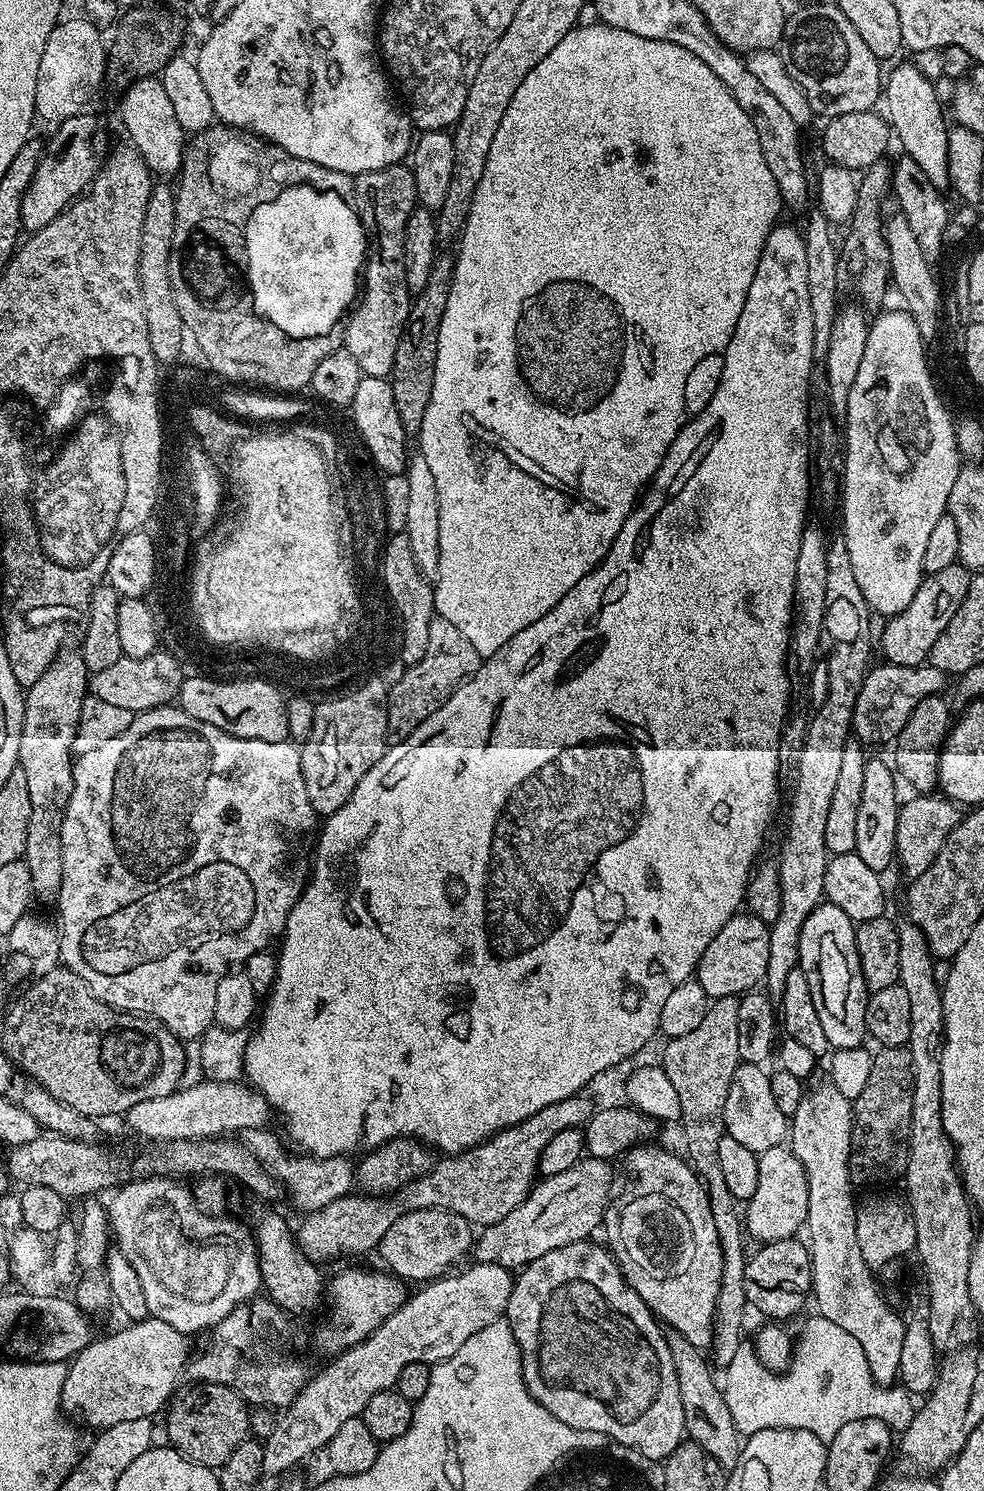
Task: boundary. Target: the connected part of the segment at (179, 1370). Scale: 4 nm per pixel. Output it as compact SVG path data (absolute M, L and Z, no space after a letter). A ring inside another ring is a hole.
M151 1318L128 1322L123 1326L125 1328L120 1328L101 1340L100 1337L93 1338L68 1364L61 1403L65 1413L71 1414L77 1421L93 1420L103 1429L115 1426L118 1422L133 1421L134 1418L155 1417L155 1412L160 1407L161 1411L173 1399L177 1391L176 1383L179 1382L180 1376L182 1380L185 1375L190 1359L189 1337L185 1333L174 1330L174 1326L168 1325L167 1322Z

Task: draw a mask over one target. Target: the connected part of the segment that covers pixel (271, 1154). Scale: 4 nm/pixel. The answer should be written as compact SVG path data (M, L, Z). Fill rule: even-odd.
M251 1127L242 1130L238 1134L238 1139L242 1146L250 1150L250 1154L254 1155L263 1168L280 1181L287 1196L289 1194L293 1206L300 1210L300 1213L307 1214L321 1209L330 1202L351 1193L355 1183L355 1165L349 1157L331 1156L322 1159L307 1153L284 1152L283 1137L280 1138L272 1131L273 1129L270 1128Z

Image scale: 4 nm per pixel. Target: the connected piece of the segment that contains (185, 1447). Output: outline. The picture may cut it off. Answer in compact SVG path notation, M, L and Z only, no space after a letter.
M201 1384L192 1386L185 1396L177 1395L167 1405L167 1443L177 1452L213 1470L219 1470L240 1443L249 1439L249 1405L239 1392L221 1384Z

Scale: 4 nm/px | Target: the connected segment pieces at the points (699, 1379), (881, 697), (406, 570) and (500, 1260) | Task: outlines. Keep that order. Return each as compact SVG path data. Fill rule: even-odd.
M669 1331L667 1338L670 1358L674 1358L674 1370L678 1374L678 1394L682 1394L687 1439L697 1444L707 1459L716 1460L725 1470L731 1470L739 1460L742 1436L734 1426L734 1418L730 1418L730 1406L726 1406L723 1387L718 1383L717 1377L716 1380L712 1377L713 1365L709 1357L701 1349L686 1342L682 1334Z
M880 662L880 665L873 667L867 673L862 682L862 690L858 694L858 702L854 706L854 718L852 719L852 730L855 739L861 742L869 742L868 740L888 740L895 741L896 736L902 730L902 726L906 726L906 722L910 718L910 714L918 706L920 702L931 696L939 696L945 690L948 680L945 669L936 668L927 662L920 665L919 668L914 666L898 666L887 662Z
M392 534L387 537L382 551L382 571L387 575L388 587L403 611L404 625L406 625L406 630L402 634L404 645L401 643L398 648L398 660L401 660L404 666L411 666L419 662L422 654L426 654L430 638L430 622L434 619L432 602L434 588L421 572L418 562L415 561L414 552L410 548L410 542L404 534Z
M588 1156L570 1166L570 1170L545 1176L533 1184L527 1198L514 1206L506 1218L487 1225L481 1231L484 1233L475 1237L471 1250L475 1263L520 1270L525 1264L542 1258L542 1254L550 1254L550 1250L589 1239L591 1232L603 1225L604 1214L614 1196L612 1166L609 1161Z

